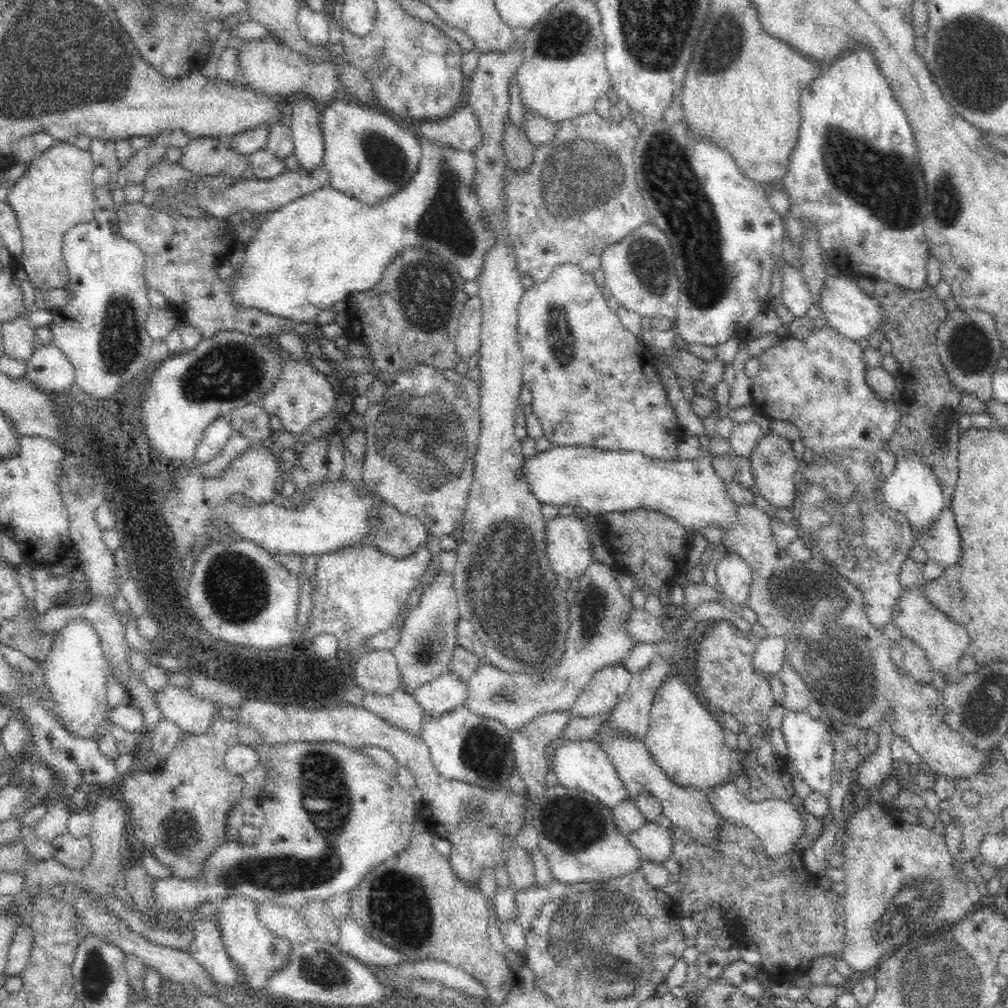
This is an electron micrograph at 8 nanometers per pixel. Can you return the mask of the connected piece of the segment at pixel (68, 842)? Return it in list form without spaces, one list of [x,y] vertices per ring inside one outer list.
[[[70,834],[59,837],[54,848],[54,858],[61,867],[82,873],[93,859],[93,847],[89,838],[76,839]]]

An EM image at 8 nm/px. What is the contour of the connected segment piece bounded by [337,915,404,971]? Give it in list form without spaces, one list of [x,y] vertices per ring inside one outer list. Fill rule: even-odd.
[[[350,915],[339,920],[339,942],[337,948],[349,958],[378,971],[384,966],[404,962],[400,954],[384,948],[384,944],[377,942],[366,934],[365,930]]]

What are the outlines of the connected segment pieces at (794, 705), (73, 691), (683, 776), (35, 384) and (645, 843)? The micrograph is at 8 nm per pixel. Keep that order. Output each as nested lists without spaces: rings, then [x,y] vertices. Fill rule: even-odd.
[[[786,660],[779,672],[780,682],[783,686],[783,706],[792,712],[804,712],[811,698],[804,679],[794,670]]]
[[[74,617],[67,620],[54,636],[49,655],[43,660],[43,678],[50,685],[50,691],[56,699],[56,711],[72,731],[82,738],[94,737],[102,754],[116,760],[121,754],[132,752],[148,735],[146,731],[128,734],[119,728],[105,726],[108,701],[105,695],[105,682],[110,676],[108,660],[102,647],[102,639],[86,617]]]
[[[681,677],[667,679],[658,688],[654,702],[652,702],[648,734],[643,743],[658,768],[672,784],[704,793],[706,790],[718,790],[722,784],[730,782],[730,773],[737,768],[737,757],[724,743],[722,734],[724,723],[713,714],[714,711],[705,705],[698,695],[694,695],[690,691],[691,689],[680,679]]]
[[[56,346],[40,348],[27,360],[26,373],[22,380],[36,391],[59,394],[74,382],[74,369],[66,355]]]
[[[647,823],[642,829],[633,833],[628,841],[641,854],[644,861],[664,865],[671,860],[673,841],[671,834],[655,823]]]

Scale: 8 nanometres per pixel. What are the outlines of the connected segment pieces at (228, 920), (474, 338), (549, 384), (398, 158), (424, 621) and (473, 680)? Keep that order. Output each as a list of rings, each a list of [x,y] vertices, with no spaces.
[[[228,895],[218,903],[218,923],[221,924],[224,947],[232,964],[238,965],[248,975],[247,986],[257,992],[263,988],[271,972],[286,963],[292,944],[275,935],[260,920],[258,905],[253,900],[240,895]]]
[[[469,297],[462,312],[455,337],[457,358],[468,363],[471,357],[479,357],[483,324],[482,303],[479,297]]]
[[[561,264],[550,273],[546,280],[538,281],[532,289],[526,290],[524,300],[518,306],[518,314],[518,343],[524,356],[521,377],[523,389],[532,398],[533,415],[538,418],[543,428],[543,436],[551,442],[552,447],[590,447],[603,452],[638,452],[651,460],[676,461],[679,459],[678,444],[686,436],[686,432],[676,418],[670,396],[666,396],[666,388],[662,386],[662,376],[659,376],[655,370],[654,360],[650,360],[650,356],[644,356],[646,346],[641,342],[640,337],[622,325],[616,312],[616,304],[596,280],[594,271],[586,271],[575,264]]]
[[[339,97],[321,108],[320,121],[325,144],[323,165],[330,173],[332,188],[345,193],[346,196],[353,196],[367,208],[386,202],[388,196],[398,194],[406,184],[410,184],[410,180],[418,172],[422,158],[417,140],[403,128],[403,124],[394,122],[389,114]]]
[[[440,571],[439,577],[428,586],[421,602],[409,613],[400,634],[400,644],[393,650],[399,672],[399,689],[410,696],[424,684],[436,680],[446,672],[454,649],[458,646],[455,626],[459,617],[456,589],[453,577]]]
[[[601,559],[591,562],[588,572],[578,578],[576,602],[569,608],[570,630],[566,640],[566,652],[556,668],[540,676],[530,676],[502,672],[483,664],[465,681],[466,696],[463,704],[468,712],[495,720],[514,732],[541,714],[567,711],[574,701],[578,700],[578,695],[596,672],[605,666],[624,661],[635,644],[626,634],[625,618],[635,609],[632,600],[622,597],[614,579],[615,573],[609,566],[609,561]]]

